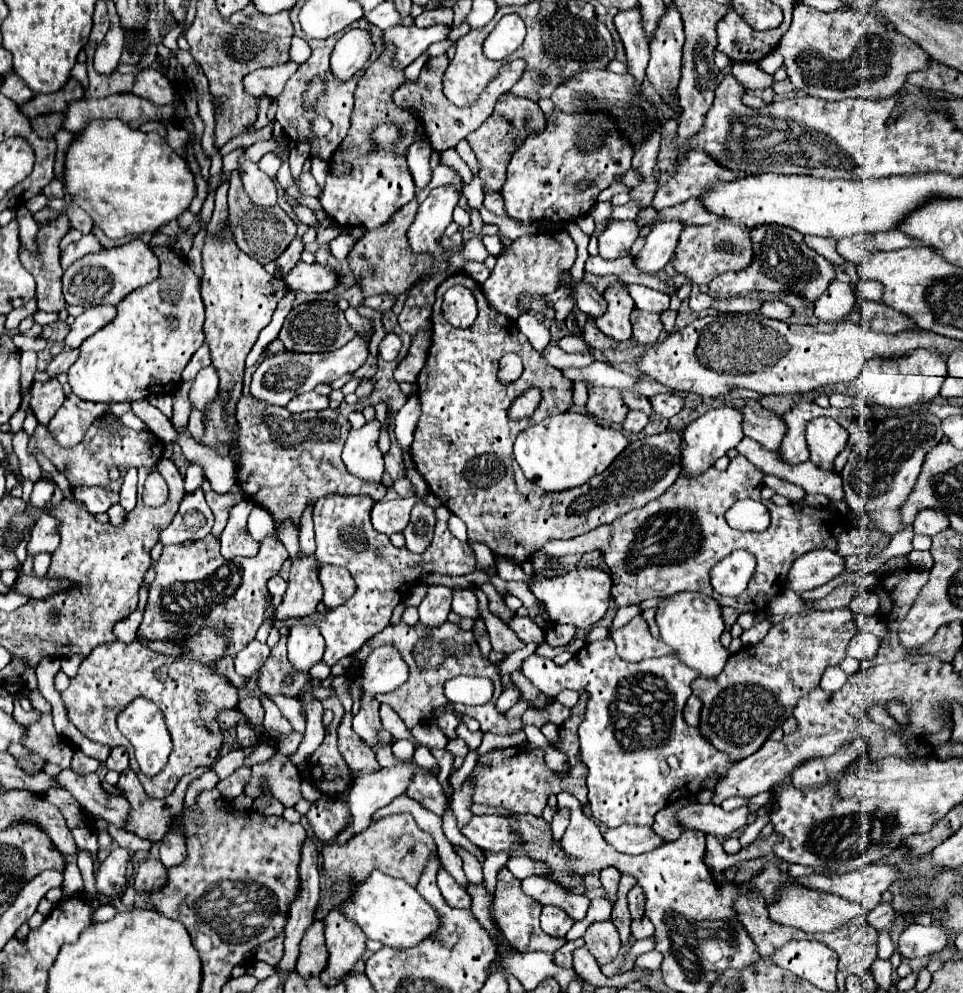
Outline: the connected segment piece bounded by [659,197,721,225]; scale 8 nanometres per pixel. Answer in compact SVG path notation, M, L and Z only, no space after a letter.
M693 197L685 203L679 203L677 207L669 207L665 211L659 211L659 217L679 219L685 225L701 225L701 223L721 221L719 215L713 215L711 211L705 211L705 203L701 203L699 197Z

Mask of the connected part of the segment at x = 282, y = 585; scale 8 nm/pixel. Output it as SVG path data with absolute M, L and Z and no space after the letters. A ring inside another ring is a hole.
M275 575L273 579L269 579L267 589L269 589L269 593L271 593L273 597L275 597L275 595L283 595L283 593L285 593L285 589L287 589L287 581L285 581L285 579L281 579L279 575Z

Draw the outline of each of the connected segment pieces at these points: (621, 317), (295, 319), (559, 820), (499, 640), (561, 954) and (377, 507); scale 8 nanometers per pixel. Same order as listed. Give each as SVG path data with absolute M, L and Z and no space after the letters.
M613 281L605 293L603 293L605 301L607 301L607 311L597 319L597 327L613 337L615 341L625 341L631 339L631 321L629 321L629 313L633 309L633 299L627 293L625 285L619 281Z
M309 301L297 305L285 319L279 339L285 343L289 351L297 353L319 353L319 351L333 351L343 347L347 341L355 337L355 329L347 323L345 313L333 301Z
M561 808L557 812L551 823L551 830L553 833L553 838L558 841L562 838L566 828L569 825L570 811L568 808Z
M475 589L475 595L479 601L479 613L485 619L485 625L489 631L493 651L499 651L503 655L511 655L511 653L525 647L525 643L521 639L517 639L517 635L513 635L513 631L509 631L507 623L503 623L497 615L493 615L489 611L489 601L487 601L485 593L481 589Z
M577 939L575 943L573 943L573 941L571 941L571 943L565 943L559 951L553 953L553 963L555 963L555 965L561 963L561 967L571 967L571 953L573 953L577 947L581 947L581 945L583 945L583 939Z
M416 497L396 498L393 501L381 499L381 503L375 503L371 511L373 527L385 535L403 531L405 525L409 525L409 513L417 501Z

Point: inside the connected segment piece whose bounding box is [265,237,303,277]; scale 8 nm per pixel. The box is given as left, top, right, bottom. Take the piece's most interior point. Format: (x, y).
(284, 264)

